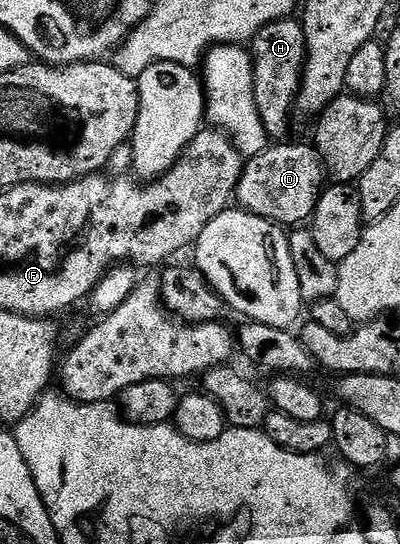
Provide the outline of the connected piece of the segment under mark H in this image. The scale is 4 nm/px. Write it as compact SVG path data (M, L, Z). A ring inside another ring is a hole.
M296 17L280 18L263 28L253 37L251 43L253 56L253 75L255 76L255 100L259 108L259 120L263 120L263 128L270 139L285 140L290 137L289 121L295 118L297 93L301 91L301 77L305 71L305 57L307 56L307 40L305 28Z

